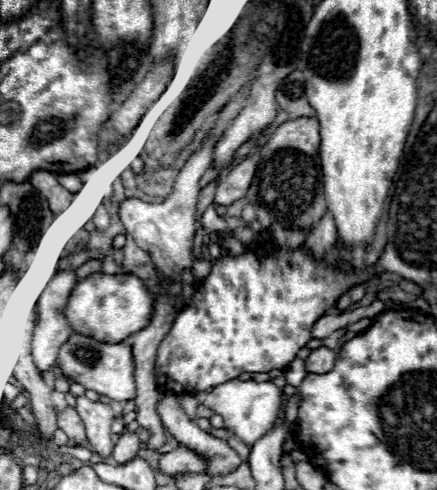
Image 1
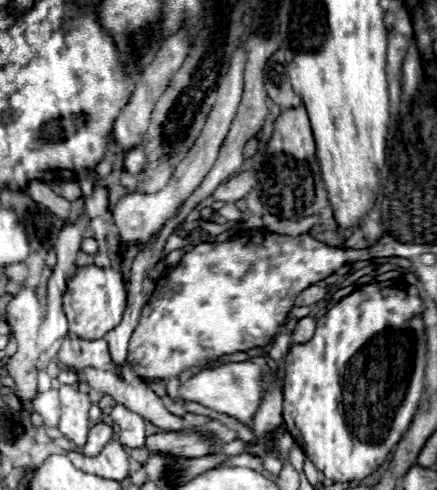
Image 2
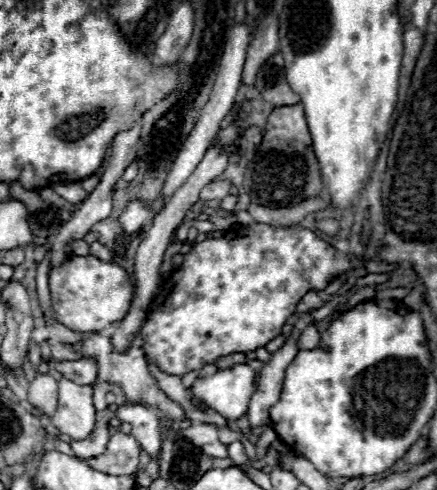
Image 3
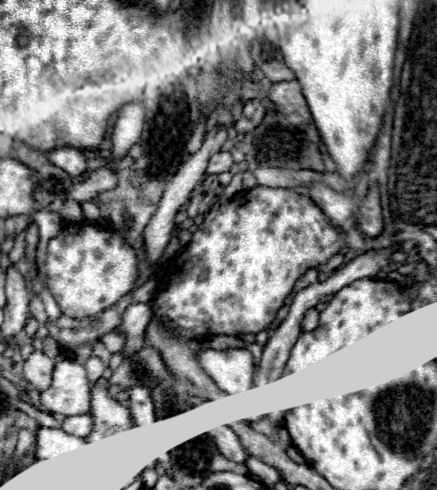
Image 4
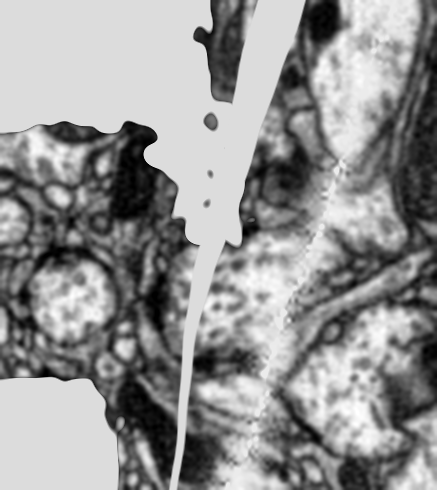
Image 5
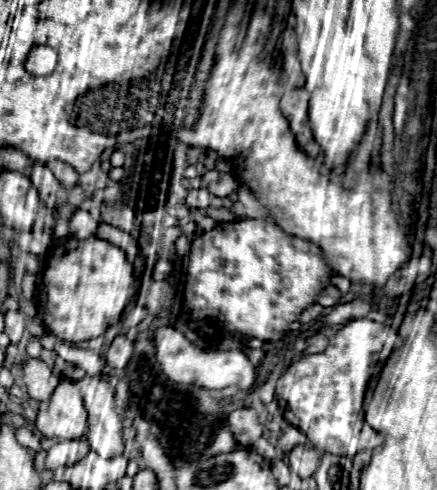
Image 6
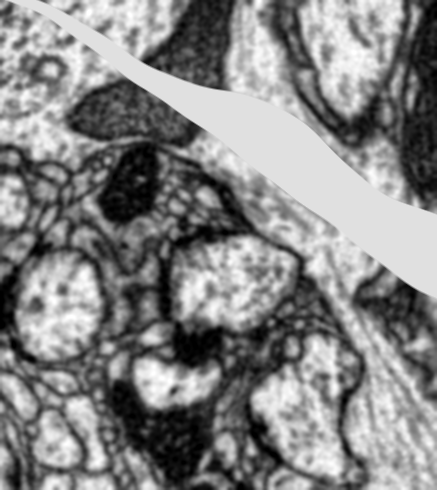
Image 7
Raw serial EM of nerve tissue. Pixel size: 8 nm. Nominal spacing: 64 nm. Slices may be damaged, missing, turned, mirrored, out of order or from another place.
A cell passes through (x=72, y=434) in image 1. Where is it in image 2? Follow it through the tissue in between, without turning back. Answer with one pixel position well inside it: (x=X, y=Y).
(x=47, y=403)

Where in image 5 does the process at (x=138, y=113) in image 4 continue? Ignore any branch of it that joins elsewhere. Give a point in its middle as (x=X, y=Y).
(x=103, y=167)

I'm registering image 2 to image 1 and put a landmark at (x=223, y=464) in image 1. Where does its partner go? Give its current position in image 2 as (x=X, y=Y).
(x=215, y=452)

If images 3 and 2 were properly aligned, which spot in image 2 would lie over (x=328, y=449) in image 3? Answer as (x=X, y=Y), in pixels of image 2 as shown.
(x=324, y=445)

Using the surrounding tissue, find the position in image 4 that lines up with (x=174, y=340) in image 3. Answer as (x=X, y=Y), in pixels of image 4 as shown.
(x=178, y=316)

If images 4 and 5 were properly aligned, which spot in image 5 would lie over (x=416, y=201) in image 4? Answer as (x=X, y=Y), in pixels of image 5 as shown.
(x=428, y=199)

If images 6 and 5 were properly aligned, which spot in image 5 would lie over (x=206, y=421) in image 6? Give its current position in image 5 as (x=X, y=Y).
(x=205, y=439)

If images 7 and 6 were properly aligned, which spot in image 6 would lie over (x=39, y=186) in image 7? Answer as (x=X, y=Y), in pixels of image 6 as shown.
(x=46, y=178)

